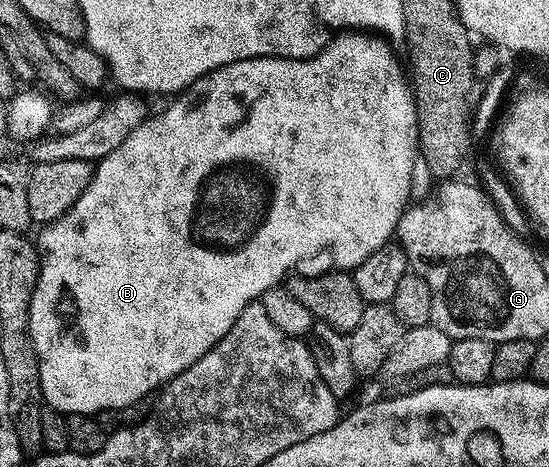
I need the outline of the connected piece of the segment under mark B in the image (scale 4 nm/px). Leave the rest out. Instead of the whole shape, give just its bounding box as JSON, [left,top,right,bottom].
[29,37,417,416]

